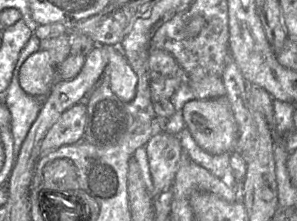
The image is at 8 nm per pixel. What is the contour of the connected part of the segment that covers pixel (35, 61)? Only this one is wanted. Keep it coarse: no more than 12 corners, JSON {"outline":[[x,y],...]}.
{"outline":[[46,50],[32,54],[19,72],[21,87],[46,98],[58,65]]}

